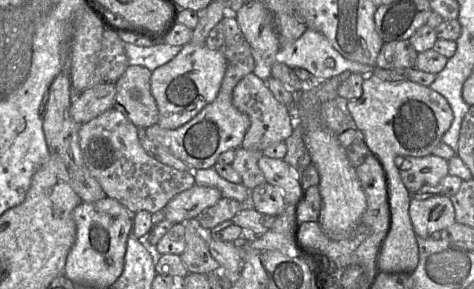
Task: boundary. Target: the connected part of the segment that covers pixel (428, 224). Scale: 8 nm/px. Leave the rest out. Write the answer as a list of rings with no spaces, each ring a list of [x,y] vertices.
[[[434,195],[426,199],[412,196],[409,216],[417,236],[428,238],[456,222],[450,197]]]

